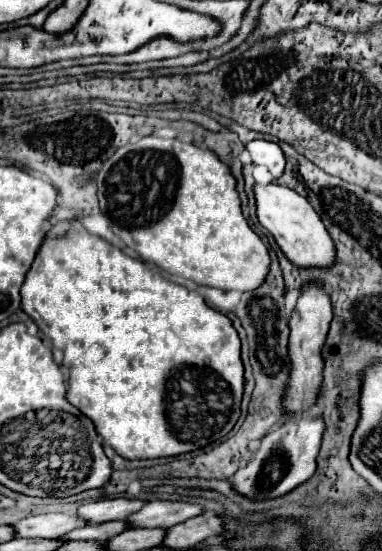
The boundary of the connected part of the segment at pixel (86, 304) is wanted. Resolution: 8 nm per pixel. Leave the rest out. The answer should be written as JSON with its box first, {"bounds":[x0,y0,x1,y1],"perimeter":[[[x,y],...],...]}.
{"bounds":[21,220,243,460],"perimeter":[[[61,220],[53,224],[45,240],[35,256],[35,262],[31,270],[27,272],[27,278],[21,286],[21,298],[23,298],[23,310],[29,314],[37,329],[34,329],[35,335],[31,329],[27,329],[29,336],[41,338],[41,342],[51,348],[53,362],[59,366],[63,374],[63,386],[65,386],[65,396],[67,400],[79,408],[87,418],[93,420],[99,436],[121,456],[127,460],[149,460],[149,458],[163,458],[163,456],[179,456],[185,452],[193,452],[199,448],[205,448],[207,444],[213,444],[217,440],[223,440],[233,426],[239,420],[241,414],[241,398],[243,398],[243,362],[241,362],[241,342],[237,336],[237,330],[233,328],[231,320],[215,312],[205,304],[199,292],[187,290],[185,286],[173,284],[165,280],[161,274],[149,270],[143,262],[129,258],[123,254],[119,248],[111,246],[103,238],[91,234],[85,230],[85,226],[79,220]]]}

